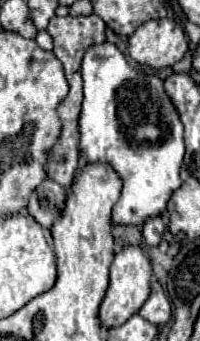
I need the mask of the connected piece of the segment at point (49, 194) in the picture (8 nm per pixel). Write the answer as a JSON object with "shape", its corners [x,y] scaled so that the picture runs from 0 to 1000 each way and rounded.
{"shape":[[[220,525],[210,543],[190,543],[190,554],[150,572],[130,613],[220,672],[260,672],[270,648],[310,630],[330,572],[340,566],[310,543],[270,537],[260,525]]]}

